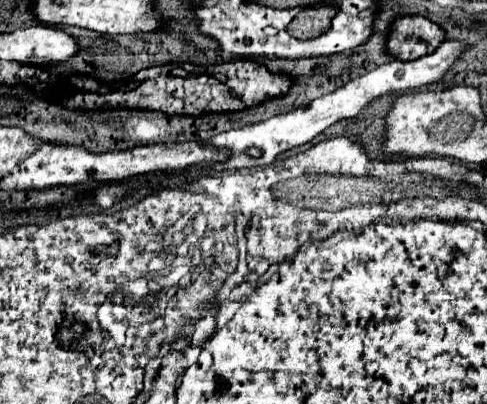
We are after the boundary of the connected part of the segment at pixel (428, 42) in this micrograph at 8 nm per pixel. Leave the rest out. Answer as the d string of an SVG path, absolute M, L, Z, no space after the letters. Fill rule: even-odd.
M401 16L395 20L387 50L399 60L417 60L435 52L445 42L445 30L423 16Z

